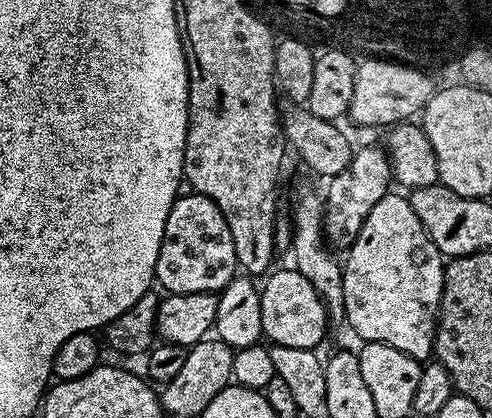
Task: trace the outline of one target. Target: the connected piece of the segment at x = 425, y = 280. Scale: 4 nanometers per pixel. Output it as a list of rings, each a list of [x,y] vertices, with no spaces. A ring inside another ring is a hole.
[[[396,194],[379,198],[379,202],[375,202],[371,209],[371,214],[367,214],[355,242],[349,245],[344,256],[341,277],[348,327],[353,327],[362,336],[362,341],[383,342],[387,346],[395,346],[395,350],[403,350],[403,354],[413,360],[428,361],[434,355],[433,338],[441,311],[446,261],[435,242],[431,242],[427,230],[423,230],[423,222],[419,222],[415,210],[411,210],[408,199],[404,195]]]

